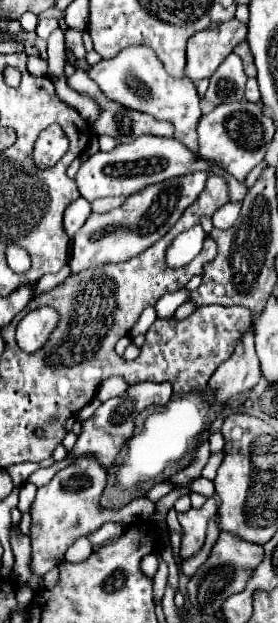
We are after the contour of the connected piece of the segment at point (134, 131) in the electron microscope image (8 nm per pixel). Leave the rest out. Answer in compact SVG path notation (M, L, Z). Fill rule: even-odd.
M89 78L89 96L95 98L97 102L101 102L101 106L103 106L99 120L93 124L95 134L107 134L107 136L115 138L117 144L133 142L141 134L173 138L171 122L157 120L143 112L127 110L125 106L119 106L117 102L107 102L103 98L99 86L95 86L95 82L91 78Z

